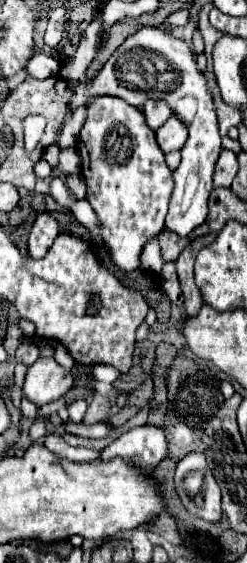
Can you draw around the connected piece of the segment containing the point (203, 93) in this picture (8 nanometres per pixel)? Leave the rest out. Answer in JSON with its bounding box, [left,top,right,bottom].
[84,26,222,236]

